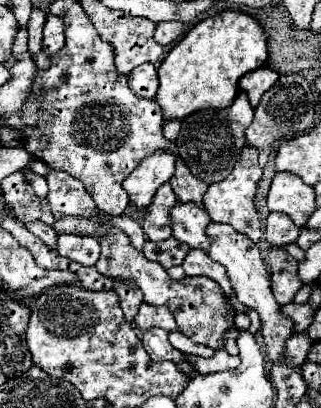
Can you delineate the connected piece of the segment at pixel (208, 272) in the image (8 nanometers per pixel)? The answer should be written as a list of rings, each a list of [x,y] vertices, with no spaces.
[[[192,249],[192,251],[186,255],[182,267],[184,267],[186,275],[190,275],[190,277],[200,277],[200,275],[202,275],[202,277],[214,279],[214,281],[222,287],[222,291],[224,291],[226,295],[230,295],[230,299],[234,301],[236,313],[246,313],[246,311],[248,311],[244,305],[240,305],[240,301],[236,301],[236,297],[234,297],[234,287],[230,285],[230,279],[228,279],[228,275],[226,275],[226,269],[224,269],[222,265],[218,265],[216,261],[212,261],[202,249]]]

